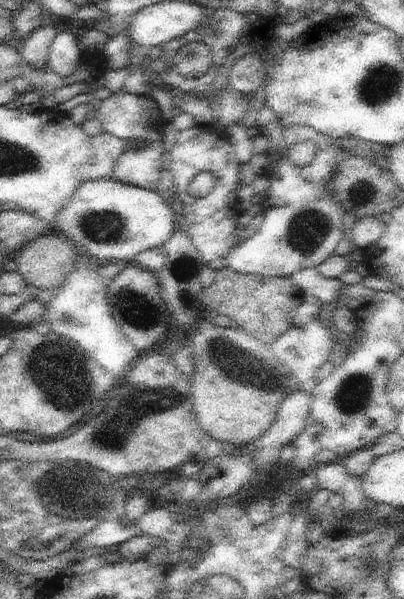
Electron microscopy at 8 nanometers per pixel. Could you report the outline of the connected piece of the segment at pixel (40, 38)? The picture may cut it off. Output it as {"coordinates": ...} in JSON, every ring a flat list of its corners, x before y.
{"coordinates":[[45,24,41,28,35,28,31,34,27,34,27,38,23,40,21,56,31,68,49,70,47,58,49,58,49,46,51,46,55,34,57,32,55,32,53,24]]}

